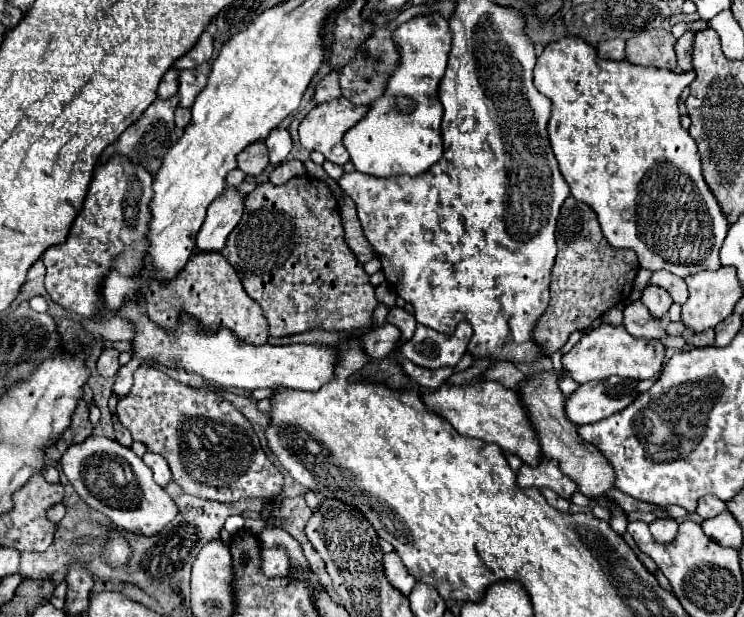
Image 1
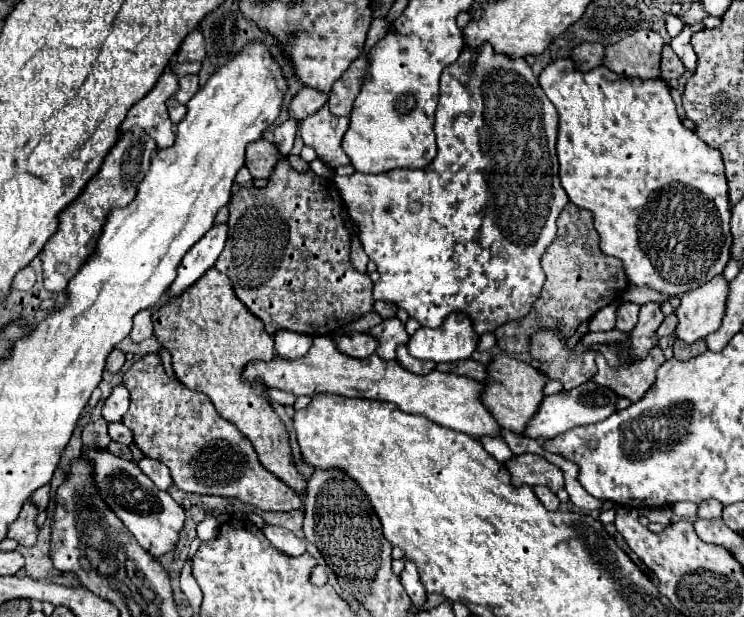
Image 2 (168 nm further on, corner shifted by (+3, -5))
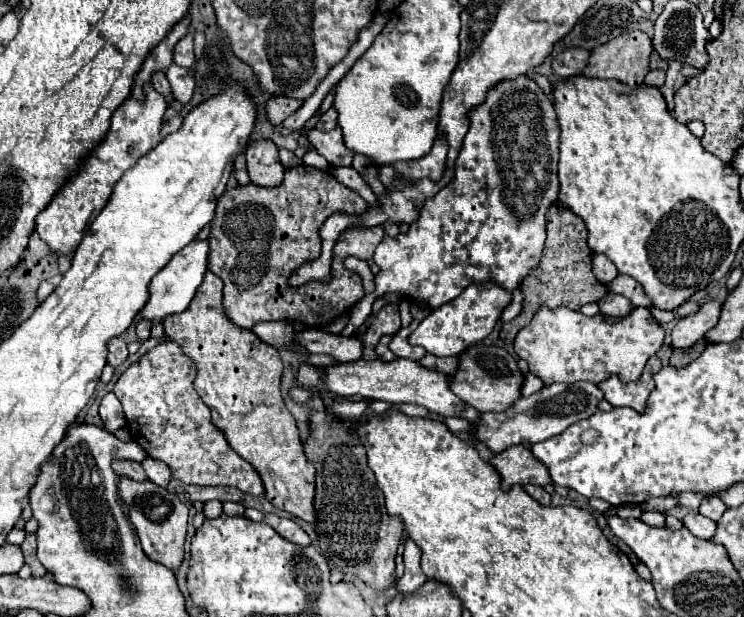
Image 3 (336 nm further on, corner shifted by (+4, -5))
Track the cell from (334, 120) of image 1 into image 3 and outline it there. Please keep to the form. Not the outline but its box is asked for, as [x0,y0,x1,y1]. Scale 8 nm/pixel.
[308,128,354,168]

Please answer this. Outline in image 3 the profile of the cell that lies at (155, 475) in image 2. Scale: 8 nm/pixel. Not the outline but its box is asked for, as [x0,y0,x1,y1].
[142,458,170,488]

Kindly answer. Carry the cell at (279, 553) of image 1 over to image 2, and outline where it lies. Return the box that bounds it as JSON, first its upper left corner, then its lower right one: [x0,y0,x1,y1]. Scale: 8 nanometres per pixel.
[263,526,305,558]

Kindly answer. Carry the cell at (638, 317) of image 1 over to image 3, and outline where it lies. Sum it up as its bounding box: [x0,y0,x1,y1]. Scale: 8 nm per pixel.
[598,294,630,318]

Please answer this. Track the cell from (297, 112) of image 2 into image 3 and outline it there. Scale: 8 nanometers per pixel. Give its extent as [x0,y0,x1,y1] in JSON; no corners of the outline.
[266,96,302,126]

